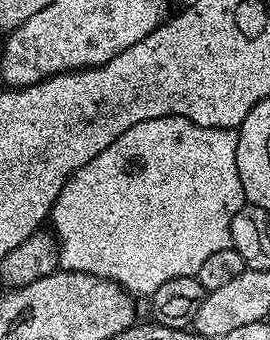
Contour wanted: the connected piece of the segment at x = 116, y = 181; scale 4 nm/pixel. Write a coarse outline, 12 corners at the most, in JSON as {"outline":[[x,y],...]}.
{"outline":[[144,120],[64,184],[61,269],[149,296],[231,249],[237,129]]}

